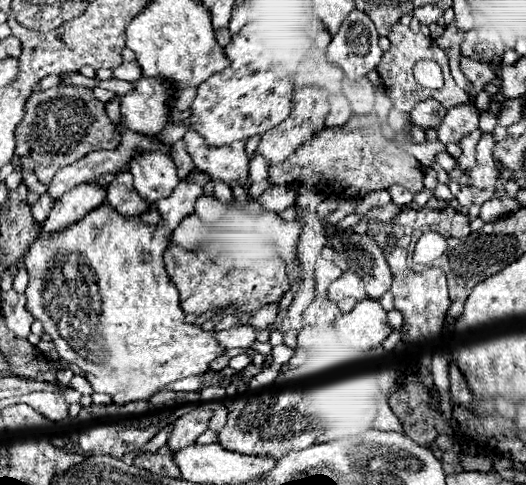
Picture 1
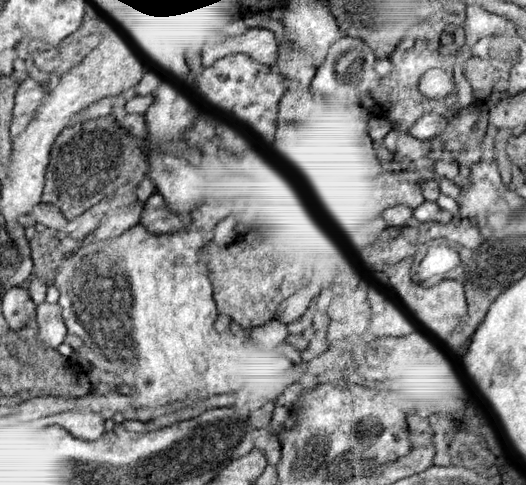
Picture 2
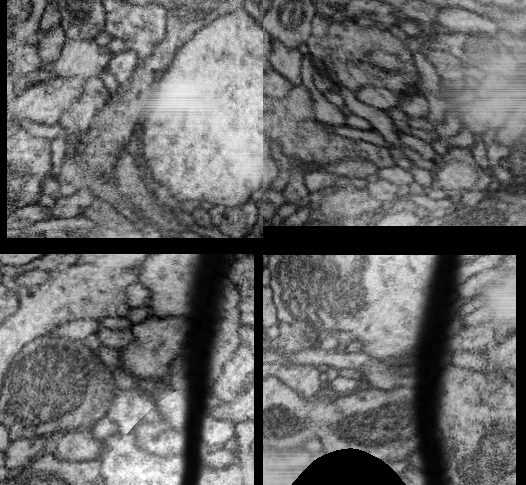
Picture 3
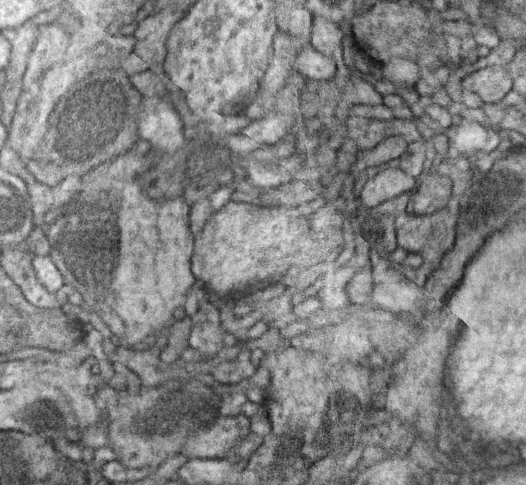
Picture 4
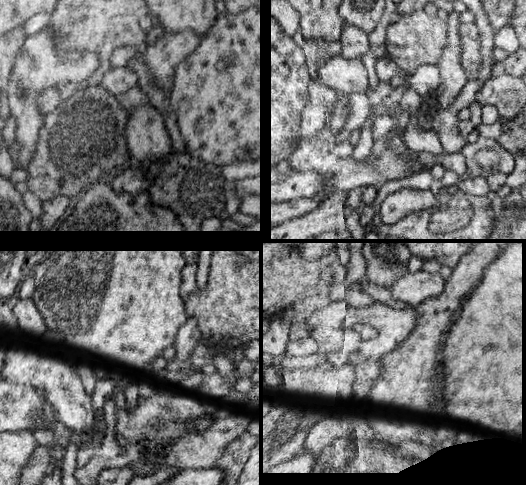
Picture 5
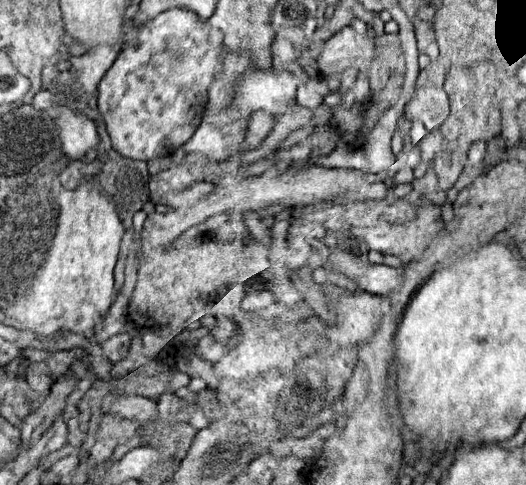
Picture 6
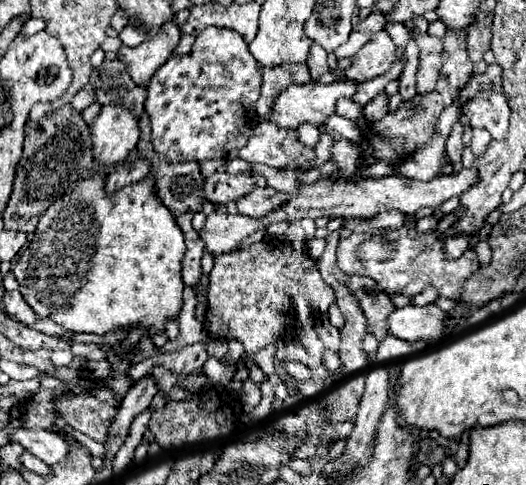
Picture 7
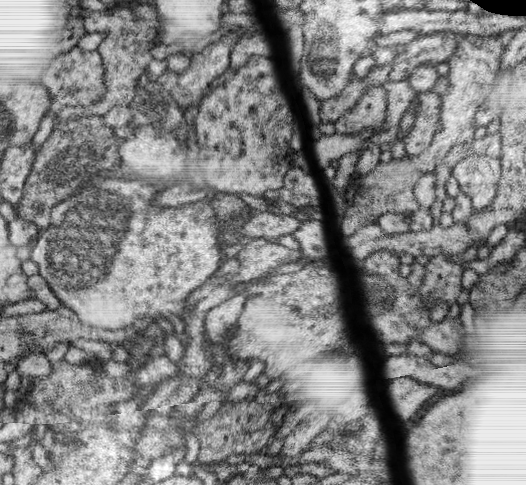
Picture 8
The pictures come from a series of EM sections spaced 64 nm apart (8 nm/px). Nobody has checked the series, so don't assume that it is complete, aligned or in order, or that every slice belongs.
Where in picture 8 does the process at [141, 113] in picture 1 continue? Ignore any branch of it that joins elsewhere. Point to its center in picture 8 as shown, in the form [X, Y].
[215, 59]

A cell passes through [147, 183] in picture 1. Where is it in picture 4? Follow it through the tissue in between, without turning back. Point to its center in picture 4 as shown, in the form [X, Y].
[157, 121]

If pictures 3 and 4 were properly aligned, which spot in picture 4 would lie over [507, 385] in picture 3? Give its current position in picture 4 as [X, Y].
[344, 360]

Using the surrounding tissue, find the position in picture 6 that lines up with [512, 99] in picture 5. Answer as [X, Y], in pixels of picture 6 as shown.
[436, 110]

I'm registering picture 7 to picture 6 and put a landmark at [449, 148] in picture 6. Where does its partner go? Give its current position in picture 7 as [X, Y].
[486, 180]

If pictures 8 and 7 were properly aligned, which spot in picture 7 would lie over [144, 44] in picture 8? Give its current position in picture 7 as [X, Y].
[95, 22]

